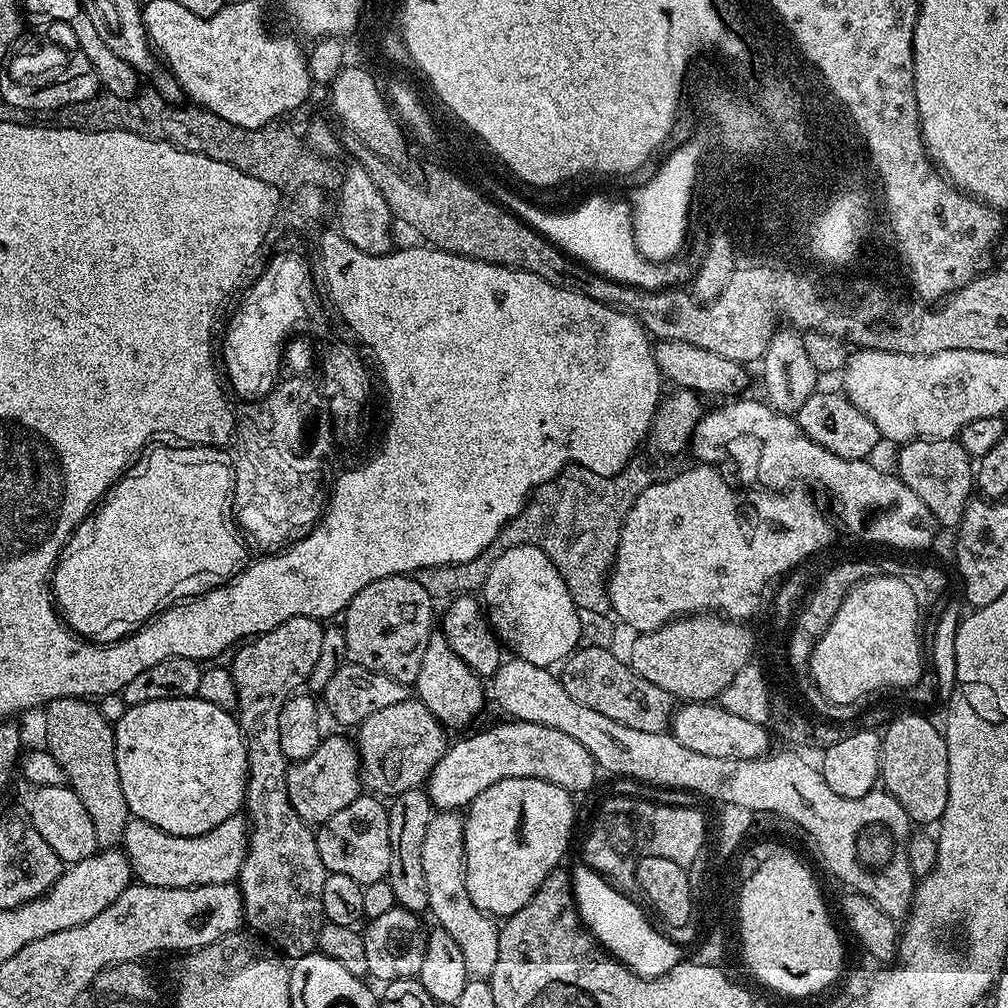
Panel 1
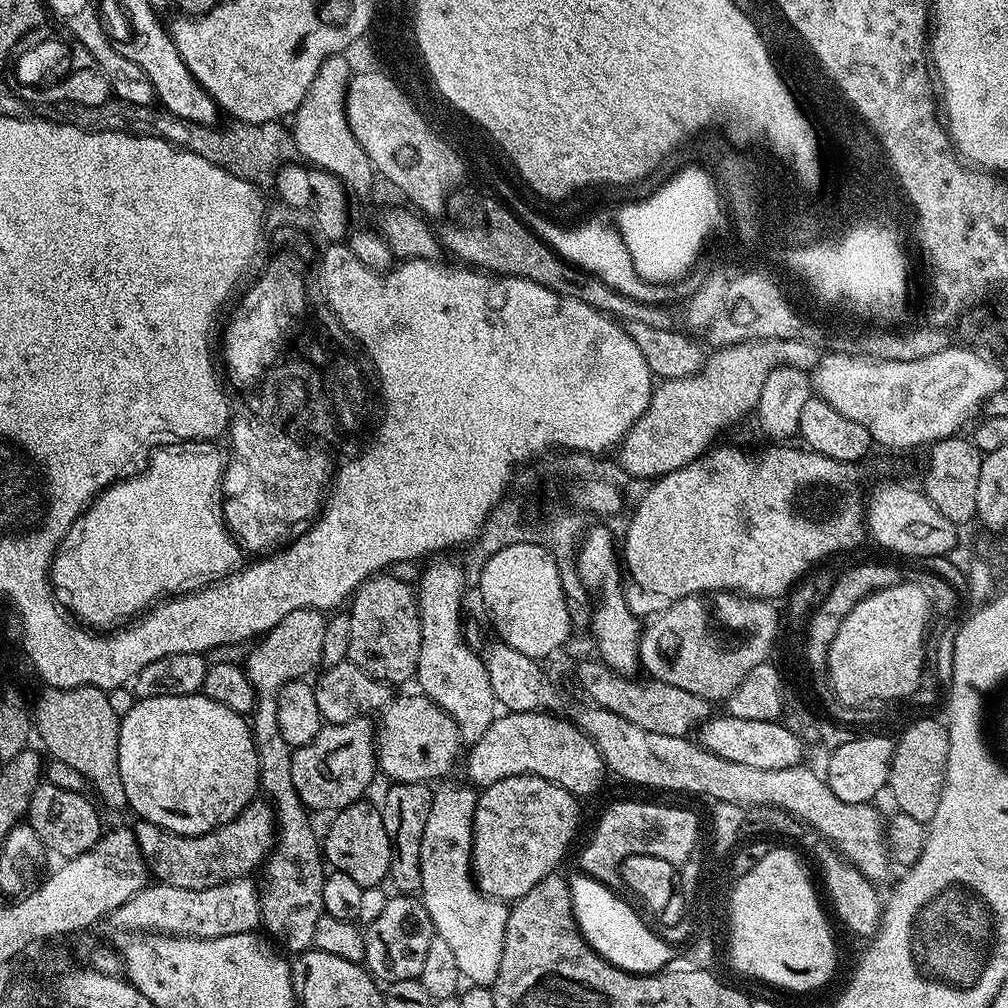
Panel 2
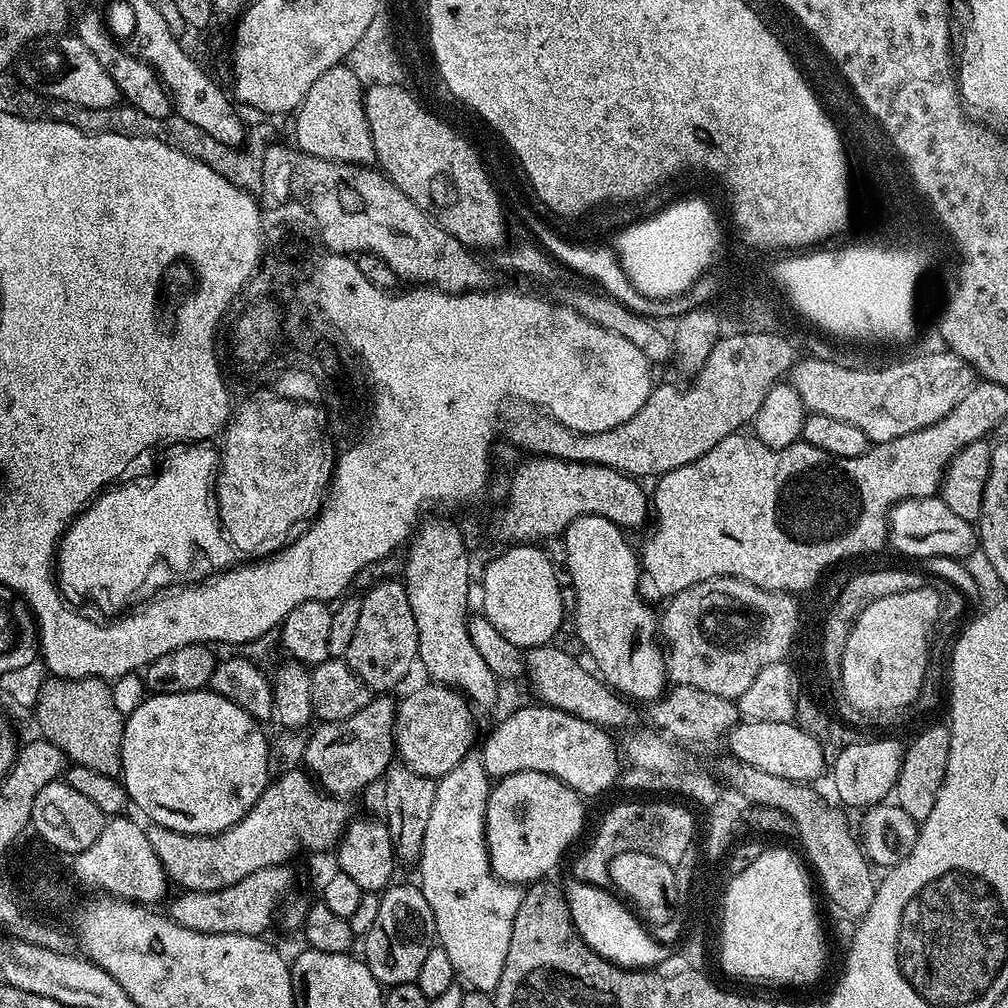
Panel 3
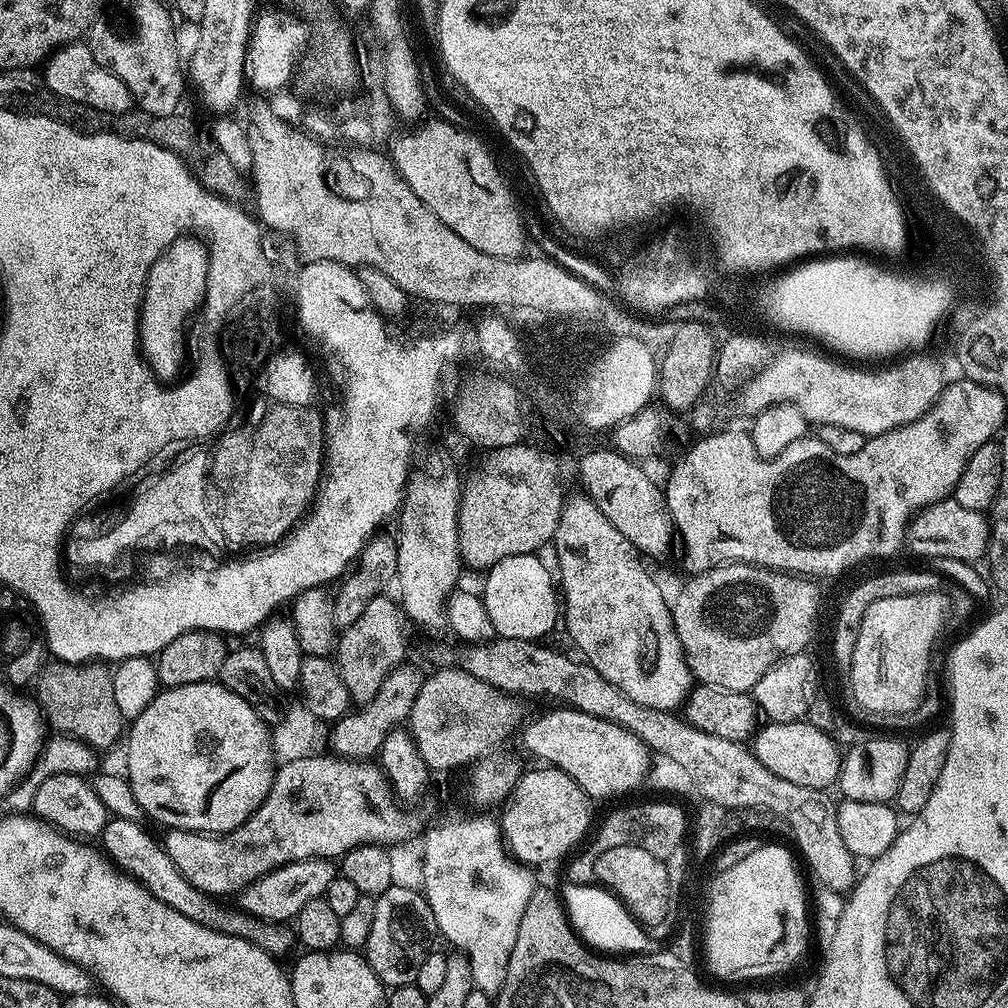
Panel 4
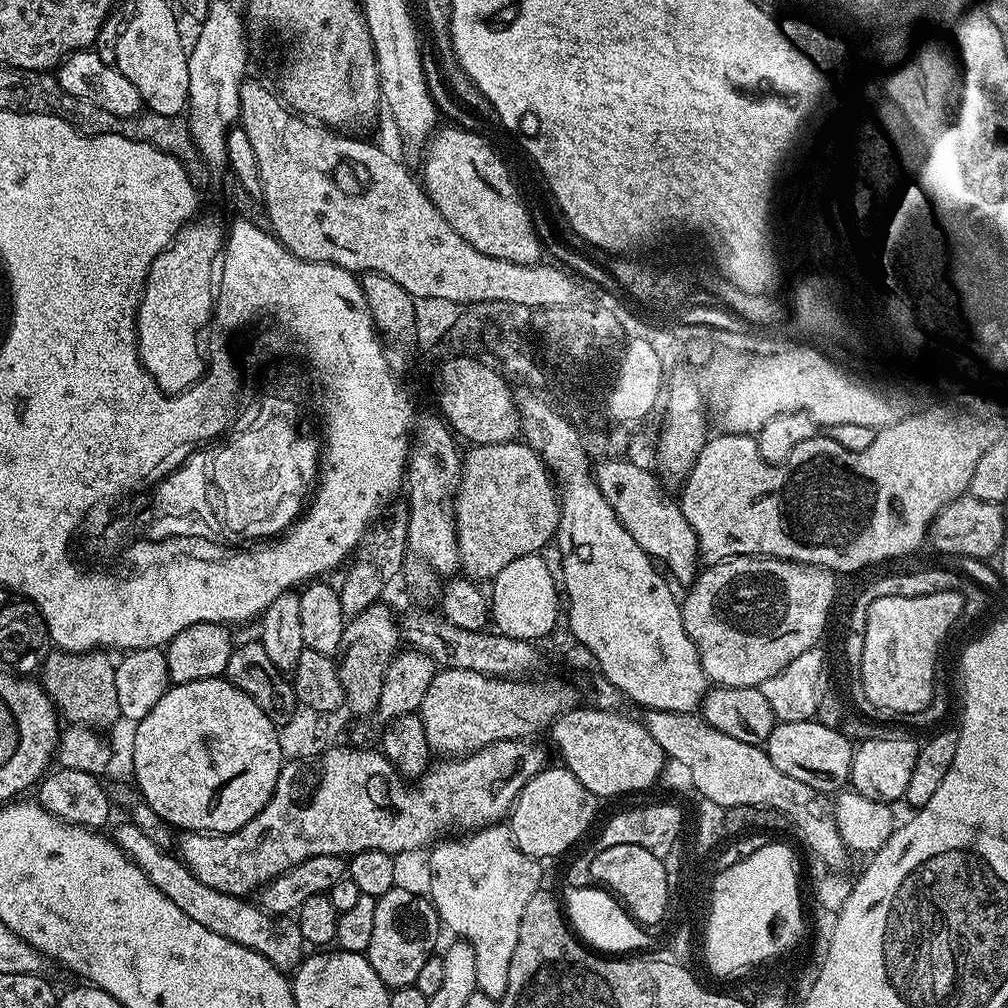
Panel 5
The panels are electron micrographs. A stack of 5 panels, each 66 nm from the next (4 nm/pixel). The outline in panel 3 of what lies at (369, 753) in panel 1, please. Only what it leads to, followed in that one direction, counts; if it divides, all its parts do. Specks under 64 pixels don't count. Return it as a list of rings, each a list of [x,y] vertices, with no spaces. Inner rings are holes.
[[[424,682],[396,705],[394,748],[405,766],[420,776],[439,778],[450,774],[466,754],[477,747],[476,720],[467,696],[445,684]]]

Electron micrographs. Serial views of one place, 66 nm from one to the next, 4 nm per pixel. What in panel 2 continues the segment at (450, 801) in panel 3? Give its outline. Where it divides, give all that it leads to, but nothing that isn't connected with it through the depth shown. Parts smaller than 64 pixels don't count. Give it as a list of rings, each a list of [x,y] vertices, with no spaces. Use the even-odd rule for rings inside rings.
[[[448,784],[445,788],[435,789],[432,809],[422,833],[421,886],[418,892],[430,914],[435,935],[442,937],[451,947],[461,977],[469,985],[491,988],[498,978],[498,965],[502,963],[509,905],[484,895],[474,879],[472,823],[478,792],[475,787],[464,784]]]

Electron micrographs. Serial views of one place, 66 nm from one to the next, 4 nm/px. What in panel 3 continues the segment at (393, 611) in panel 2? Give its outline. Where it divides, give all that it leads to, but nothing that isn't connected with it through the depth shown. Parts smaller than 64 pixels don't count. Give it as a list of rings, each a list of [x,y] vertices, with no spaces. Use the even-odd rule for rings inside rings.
[[[399,579],[384,580],[376,584],[360,600],[358,627],[354,630],[354,639],[345,650],[343,659],[347,660],[352,673],[376,694],[388,694],[395,684],[404,680],[404,675],[417,663],[418,626],[414,622],[414,610],[410,610],[410,598]]]

